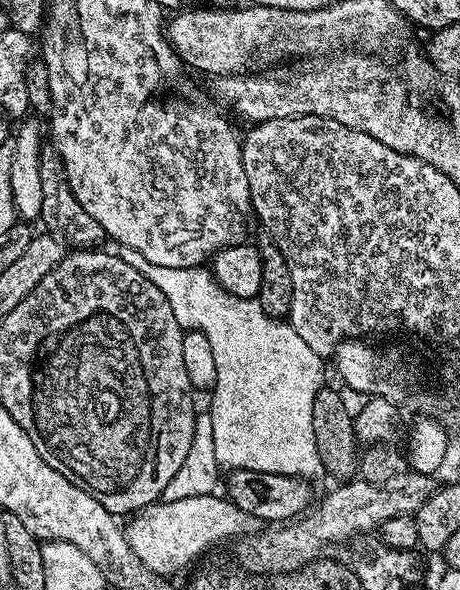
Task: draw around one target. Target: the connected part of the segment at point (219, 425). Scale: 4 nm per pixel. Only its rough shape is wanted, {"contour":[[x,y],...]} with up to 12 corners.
{"contour":[[204,267],[139,270],[215,356],[222,469],[322,475],[323,358]]}

